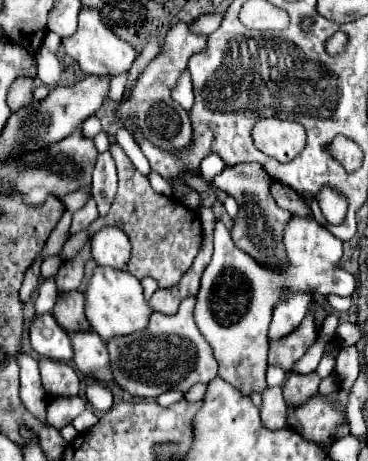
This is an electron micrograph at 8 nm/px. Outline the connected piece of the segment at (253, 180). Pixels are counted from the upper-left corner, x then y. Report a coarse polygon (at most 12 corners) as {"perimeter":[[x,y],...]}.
{"perimeter":[[260,163],[212,181],[240,211],[232,241],[268,269],[288,267],[292,215],[270,195]]}

